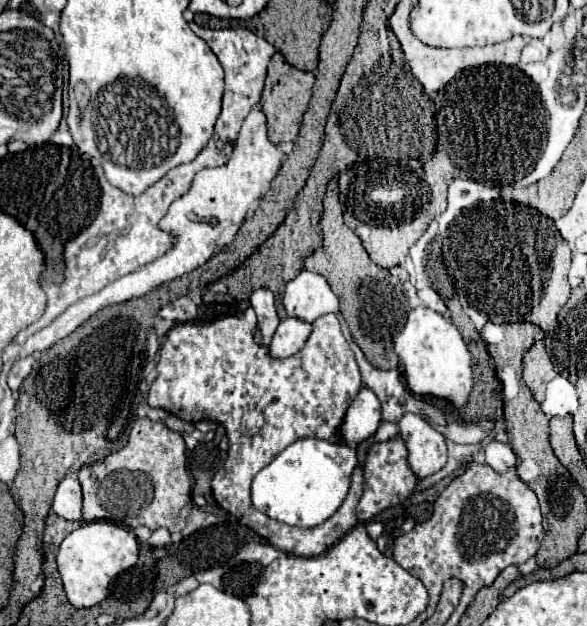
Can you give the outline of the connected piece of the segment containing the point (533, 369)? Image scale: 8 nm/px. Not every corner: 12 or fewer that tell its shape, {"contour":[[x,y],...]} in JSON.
{"contour":[[544,350],[524,356],[524,382],[538,404],[556,376]]}

